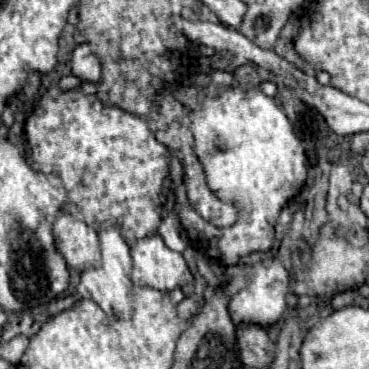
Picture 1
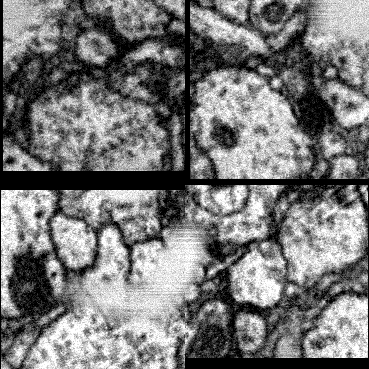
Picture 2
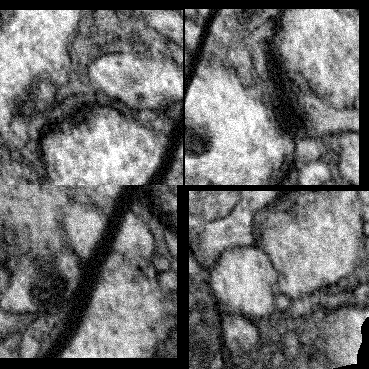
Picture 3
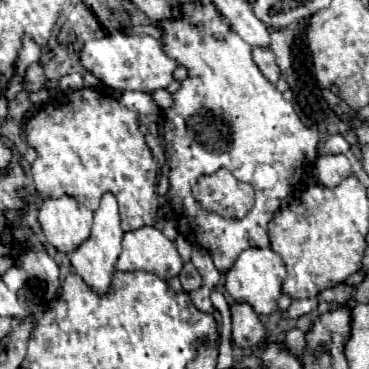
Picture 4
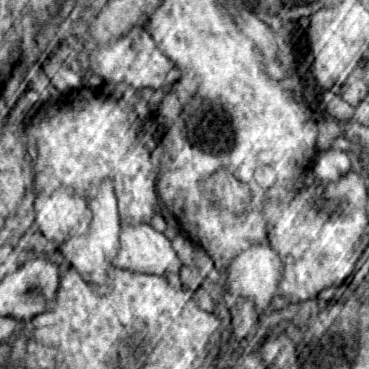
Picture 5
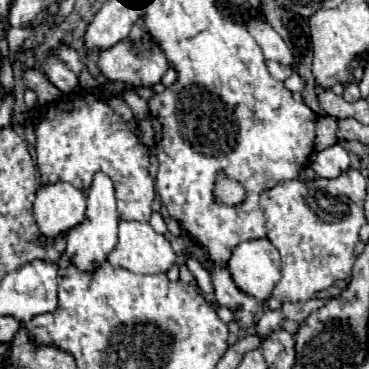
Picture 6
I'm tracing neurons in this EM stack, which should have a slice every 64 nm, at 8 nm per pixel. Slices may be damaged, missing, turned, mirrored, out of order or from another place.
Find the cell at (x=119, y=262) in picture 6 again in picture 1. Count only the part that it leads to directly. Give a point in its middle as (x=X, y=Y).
(x=154, y=266)

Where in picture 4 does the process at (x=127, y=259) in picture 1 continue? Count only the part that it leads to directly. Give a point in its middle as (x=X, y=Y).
(x=94, y=260)

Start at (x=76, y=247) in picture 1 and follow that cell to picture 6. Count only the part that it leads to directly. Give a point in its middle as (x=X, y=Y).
(x=58, y=207)

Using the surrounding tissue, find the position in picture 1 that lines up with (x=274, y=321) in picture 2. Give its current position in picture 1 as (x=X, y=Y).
(x=276, y=332)

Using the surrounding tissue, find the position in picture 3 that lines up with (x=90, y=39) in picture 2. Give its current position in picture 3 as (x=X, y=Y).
(x=101, y=70)

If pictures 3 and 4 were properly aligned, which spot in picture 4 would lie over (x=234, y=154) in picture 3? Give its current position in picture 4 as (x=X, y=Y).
(x=255, y=150)

